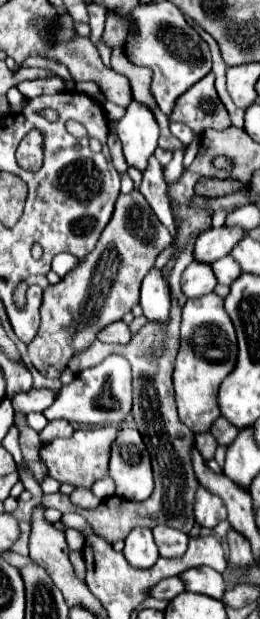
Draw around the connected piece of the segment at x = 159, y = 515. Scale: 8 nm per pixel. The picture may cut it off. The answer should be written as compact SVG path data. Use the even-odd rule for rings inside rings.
M172 302L172 314L170 314L170 326L160 328L152 322L140 328L138 334L126 344L118 346L118 350L112 350L112 344L102 344L96 340L88 350L82 350L80 354L72 356L68 362L68 368L78 374L86 368L92 368L102 362L102 358L108 356L108 352L118 352L126 356L132 364L132 374L134 374L134 422L138 426L138 432L142 434L142 440L148 448L148 454L152 458L152 470L154 470L154 492L150 498L144 502L124 502L118 496L110 496L102 500L102 504L94 510L84 510L72 506L70 498L62 492L56 494L44 494L42 496L42 506L44 508L54 508L62 514L66 512L76 512L84 516L84 520L90 524L92 532L106 542L114 544L118 540L124 540L128 532L136 526L146 526L154 528L156 524L166 524L176 530L182 530L188 534L188 530L194 526L194 496L196 496L196 476L192 472L192 462L190 462L190 446L194 444L194 434L180 422L178 412L176 412L176 402L174 402L174 390L172 390L172 368L174 368L174 358L178 352L178 340L180 340L180 308L176 302Z

